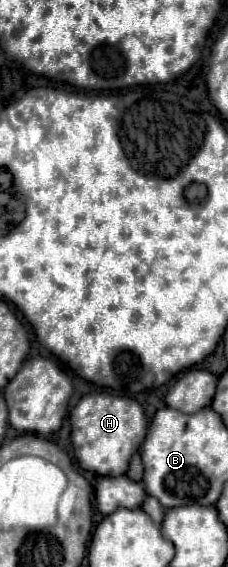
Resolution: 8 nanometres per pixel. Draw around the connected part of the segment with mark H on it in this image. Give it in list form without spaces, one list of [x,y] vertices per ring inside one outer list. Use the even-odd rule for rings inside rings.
[[[104,392],[86,394],[70,412],[72,446],[80,468],[96,472],[100,476],[122,476],[128,470],[130,458],[138,452],[146,436],[146,416],[142,406],[124,396],[112,396]]]

